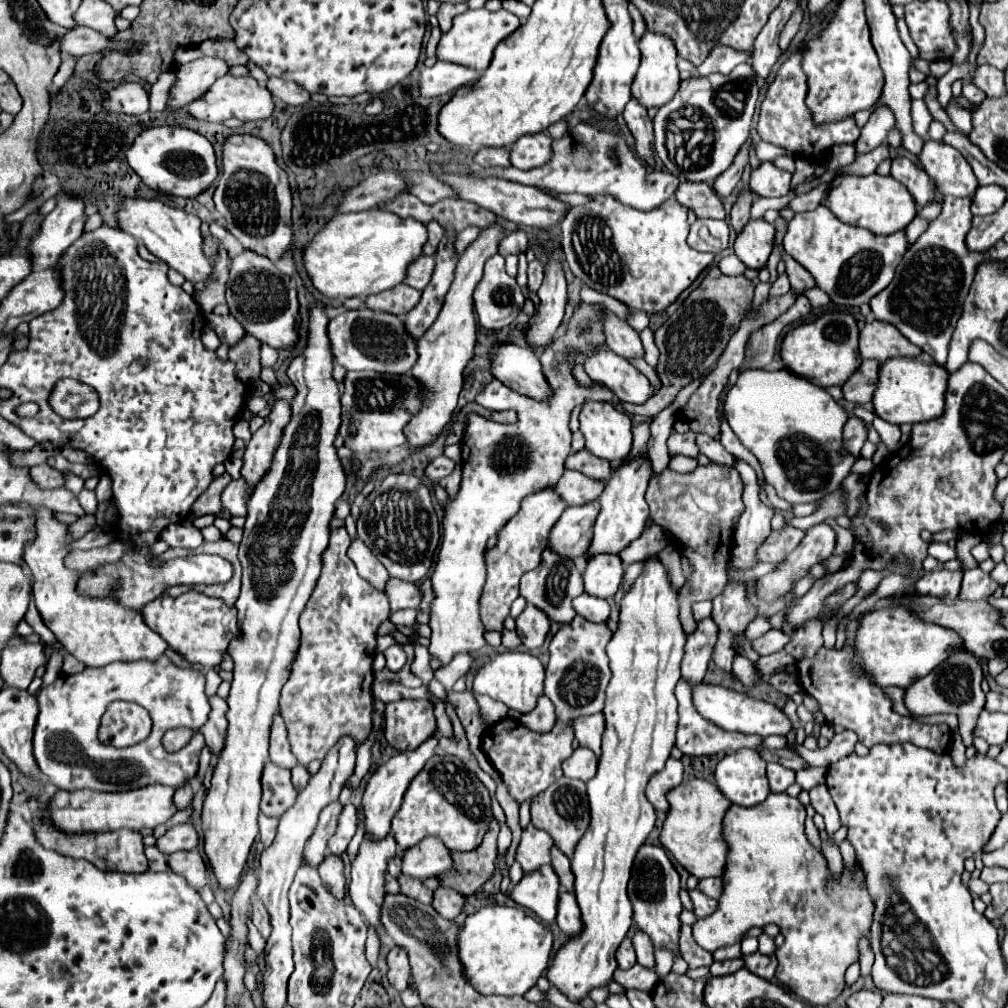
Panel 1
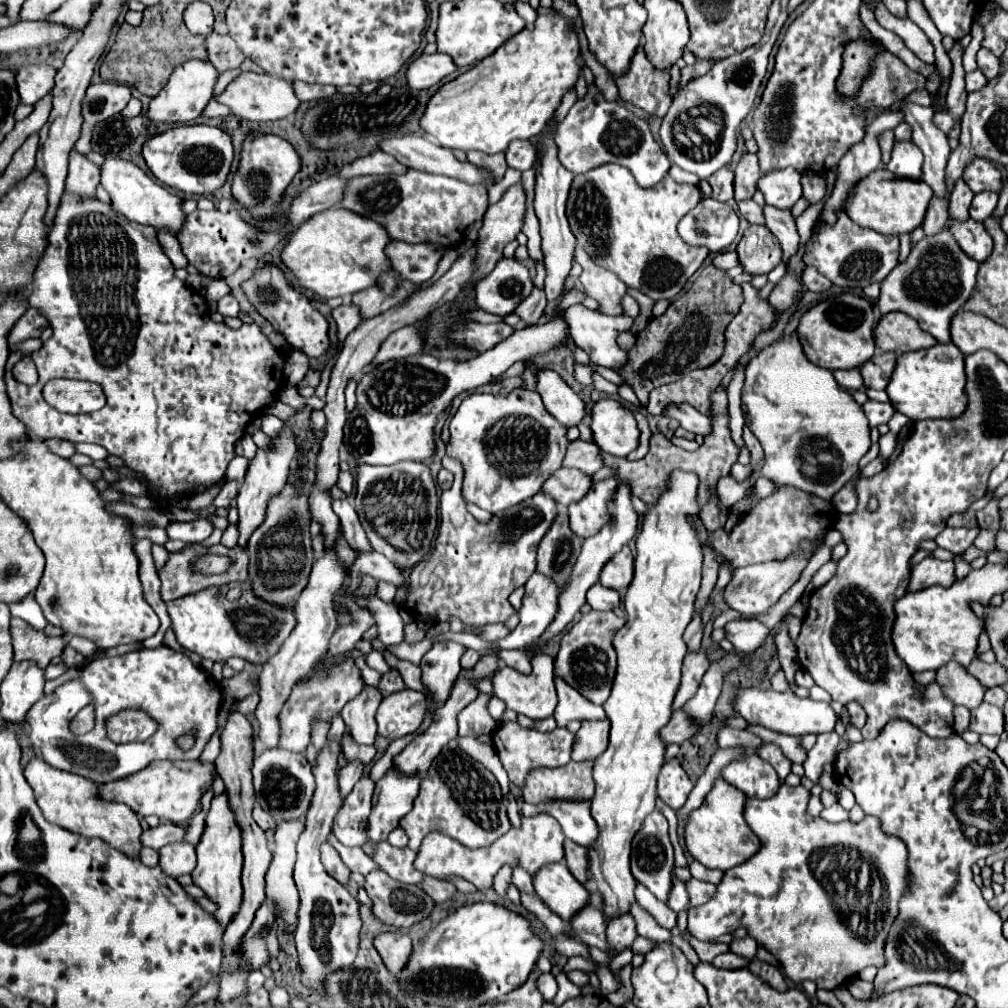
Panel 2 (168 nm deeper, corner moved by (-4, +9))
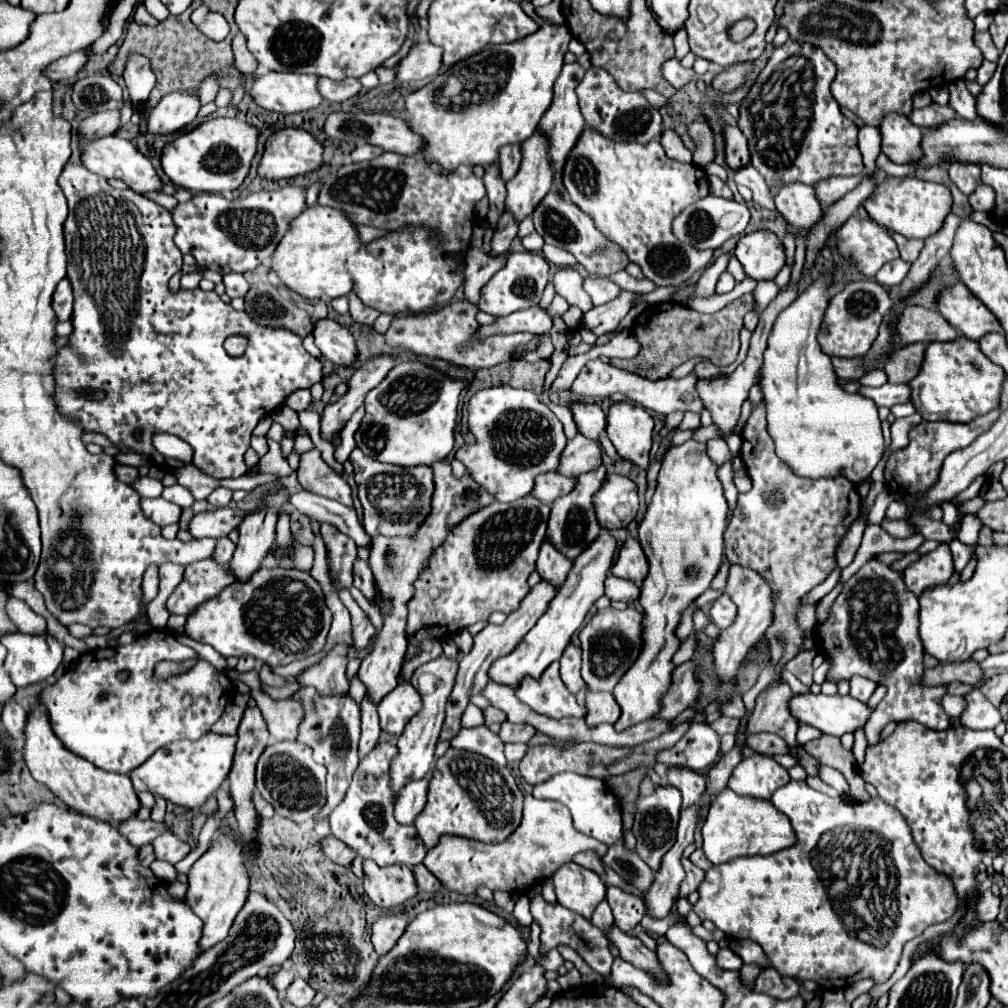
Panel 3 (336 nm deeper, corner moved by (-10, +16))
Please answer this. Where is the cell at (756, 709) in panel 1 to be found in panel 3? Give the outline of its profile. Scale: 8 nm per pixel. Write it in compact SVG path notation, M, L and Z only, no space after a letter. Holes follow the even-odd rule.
M802 694L790 700L790 708L798 722L818 728L822 734L842 736L856 732L868 722L872 708L852 696L826 696L826 694Z

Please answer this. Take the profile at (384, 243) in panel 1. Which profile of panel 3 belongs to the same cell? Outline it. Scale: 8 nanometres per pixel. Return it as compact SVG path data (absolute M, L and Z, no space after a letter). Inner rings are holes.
M312 206L296 216L290 222L288 232L280 240L278 248L272 254L270 270L296 294L302 298L318 298L318 300L332 300L338 296L346 296L352 288L350 274L346 272L346 258L360 248L358 234L354 224L334 208L326 206Z

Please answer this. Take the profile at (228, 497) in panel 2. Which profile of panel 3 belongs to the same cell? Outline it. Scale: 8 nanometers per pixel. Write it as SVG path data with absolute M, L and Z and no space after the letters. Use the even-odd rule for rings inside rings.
M218 486L206 500L210 502L212 508L224 508L224 506L228 506L232 502L232 490L228 490L224 486Z

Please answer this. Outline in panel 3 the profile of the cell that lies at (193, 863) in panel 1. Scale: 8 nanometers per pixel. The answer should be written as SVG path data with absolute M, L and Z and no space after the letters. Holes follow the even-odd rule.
M164 832L158 838L154 838L152 848L154 848L154 856L158 860L166 860L170 864L176 864L190 852L190 846L170 832Z

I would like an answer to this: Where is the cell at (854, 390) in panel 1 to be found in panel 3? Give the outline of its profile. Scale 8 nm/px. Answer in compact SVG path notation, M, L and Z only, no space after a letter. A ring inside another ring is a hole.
M924 342L918 344L910 344L906 348L902 348L902 352L898 352L898 356L894 356L894 360L890 360L890 364L886 364L884 372L888 374L890 382L910 382L922 366L924 360Z

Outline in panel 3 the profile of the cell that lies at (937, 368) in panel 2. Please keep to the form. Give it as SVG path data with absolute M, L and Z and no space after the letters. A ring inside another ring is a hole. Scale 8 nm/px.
M960 336L952 342L930 342L926 346L926 362L918 376L910 382L912 404L924 420L948 420L948 422L972 422L976 416L992 412L1000 406L1002 382L1006 372L1002 366L990 362L982 354L978 342Z

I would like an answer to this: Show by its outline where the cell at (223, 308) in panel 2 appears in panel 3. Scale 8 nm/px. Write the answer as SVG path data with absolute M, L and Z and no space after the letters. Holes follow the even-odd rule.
M226 274L224 284L226 284L226 294L230 298L238 298L238 296L242 298L248 292L248 284L246 284L242 274Z

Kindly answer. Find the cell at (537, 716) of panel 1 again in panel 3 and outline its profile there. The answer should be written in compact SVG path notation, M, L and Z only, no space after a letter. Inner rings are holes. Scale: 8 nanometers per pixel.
M502 722L500 728L500 738L504 742L528 742L534 736L534 728L530 728L528 724L512 724L512 722Z

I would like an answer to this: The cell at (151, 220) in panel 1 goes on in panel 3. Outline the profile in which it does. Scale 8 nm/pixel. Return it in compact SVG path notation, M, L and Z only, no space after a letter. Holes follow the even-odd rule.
M110 134L110 136L102 136L102 138L96 138L96 140L88 142L82 148L80 160L90 172L94 172L102 178L120 178L138 194L144 194L148 190L162 190L162 182L160 182L152 162L130 140L126 140L122 136Z

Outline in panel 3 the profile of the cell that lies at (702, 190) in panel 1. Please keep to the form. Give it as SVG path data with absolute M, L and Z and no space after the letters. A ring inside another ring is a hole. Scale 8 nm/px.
M664 130L662 136L660 136L660 144L664 146L666 156L670 156L672 160L678 160L678 162L692 162L690 150L682 144L680 136L678 136L674 130Z

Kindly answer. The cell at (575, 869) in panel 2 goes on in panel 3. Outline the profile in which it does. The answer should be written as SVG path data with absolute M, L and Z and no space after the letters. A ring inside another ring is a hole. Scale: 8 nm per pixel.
M582 852L582 854L574 856L574 862L580 864L580 866L584 866L584 868L588 868L588 870L594 870L594 872L600 874L600 876L606 874L606 872L604 872L604 866L602 866L602 862L600 862L600 856L598 856L596 852Z

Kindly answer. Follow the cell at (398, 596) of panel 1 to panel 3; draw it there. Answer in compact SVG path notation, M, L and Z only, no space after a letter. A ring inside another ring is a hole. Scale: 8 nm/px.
M300 490L296 494L290 496L290 502L304 512L310 518L316 518L320 522L330 522L334 524L340 532L344 532L346 536L350 536L358 546L370 546L370 536L366 534L366 530L362 528L356 512L352 506L344 506L336 500L324 498L324 496L316 496L312 492Z

